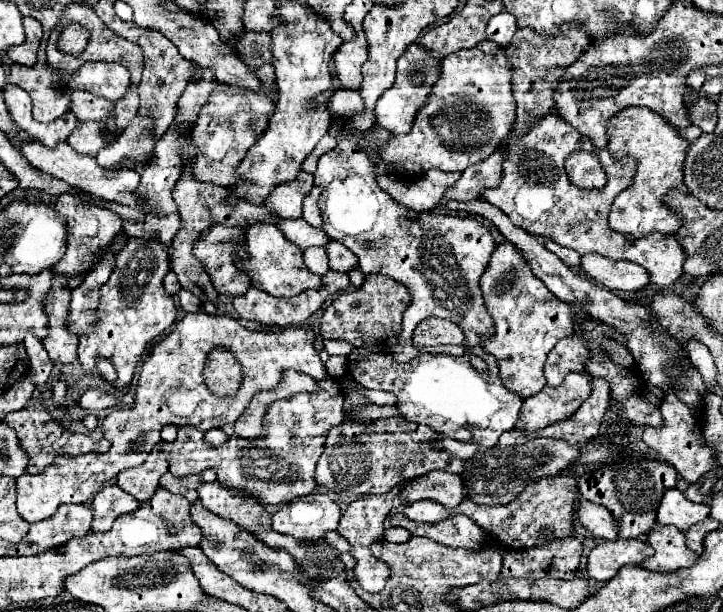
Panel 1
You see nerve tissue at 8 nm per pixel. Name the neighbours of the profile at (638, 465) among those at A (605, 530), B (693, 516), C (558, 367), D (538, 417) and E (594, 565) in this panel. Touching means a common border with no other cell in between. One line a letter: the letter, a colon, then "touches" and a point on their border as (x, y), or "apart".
A: touches (608, 512)
B: touches (660, 503)
C: apart
D: apart
E: touches (626, 538)

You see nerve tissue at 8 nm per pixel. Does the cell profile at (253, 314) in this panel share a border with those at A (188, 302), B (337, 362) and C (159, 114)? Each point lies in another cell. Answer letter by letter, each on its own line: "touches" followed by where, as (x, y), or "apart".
A: apart
B: apart
C: apart

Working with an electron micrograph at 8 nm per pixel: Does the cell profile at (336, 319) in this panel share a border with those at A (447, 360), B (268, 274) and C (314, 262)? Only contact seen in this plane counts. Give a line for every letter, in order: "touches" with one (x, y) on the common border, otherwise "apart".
A: touches (372, 350)
B: apart
C: apart

